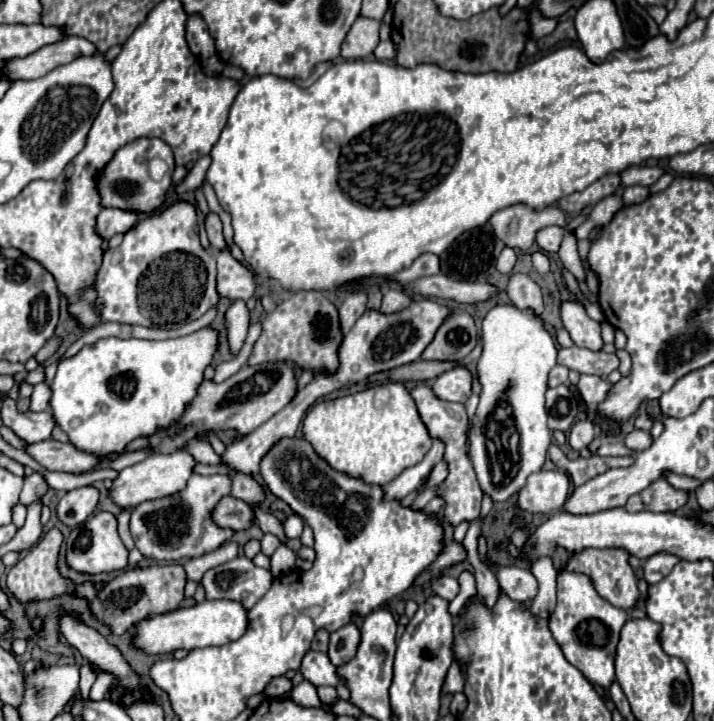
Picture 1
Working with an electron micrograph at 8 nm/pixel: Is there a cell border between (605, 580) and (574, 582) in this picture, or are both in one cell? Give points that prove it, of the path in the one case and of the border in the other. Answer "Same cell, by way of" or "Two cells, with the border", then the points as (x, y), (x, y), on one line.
Two cells, with the border (566, 570), (585, 573), (595, 583), (595, 588), (604, 599), (607, 599), (614, 607), (629, 612)

